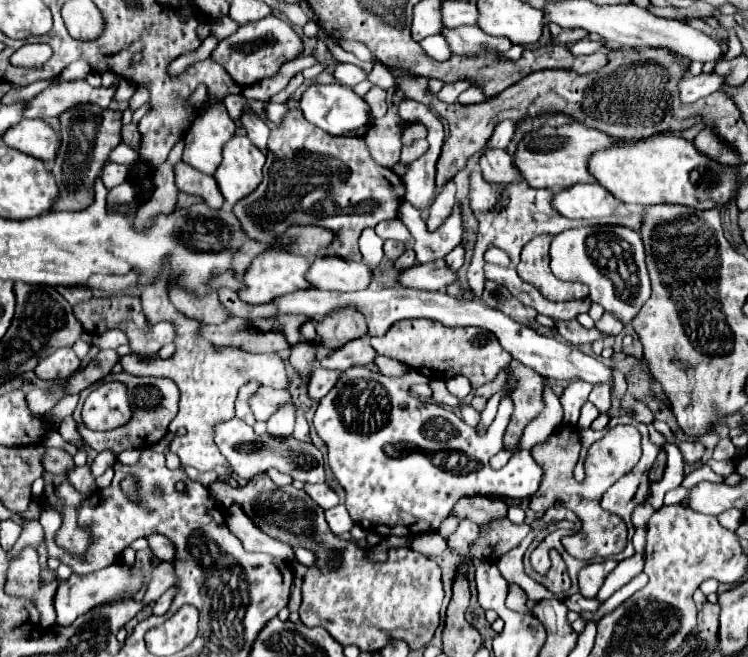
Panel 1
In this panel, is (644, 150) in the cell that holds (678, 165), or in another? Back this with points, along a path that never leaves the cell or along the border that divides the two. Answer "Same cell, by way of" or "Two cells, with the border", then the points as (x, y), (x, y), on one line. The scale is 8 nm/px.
Same cell, by way of (658, 161)

